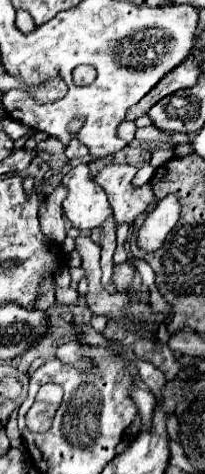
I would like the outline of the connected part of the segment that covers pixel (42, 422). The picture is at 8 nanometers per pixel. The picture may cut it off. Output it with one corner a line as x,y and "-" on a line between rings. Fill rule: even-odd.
43,385
35,397
33,407
27,411
27,427
31,431
47,431
57,407
61,405
61,397
63,391
59,385

